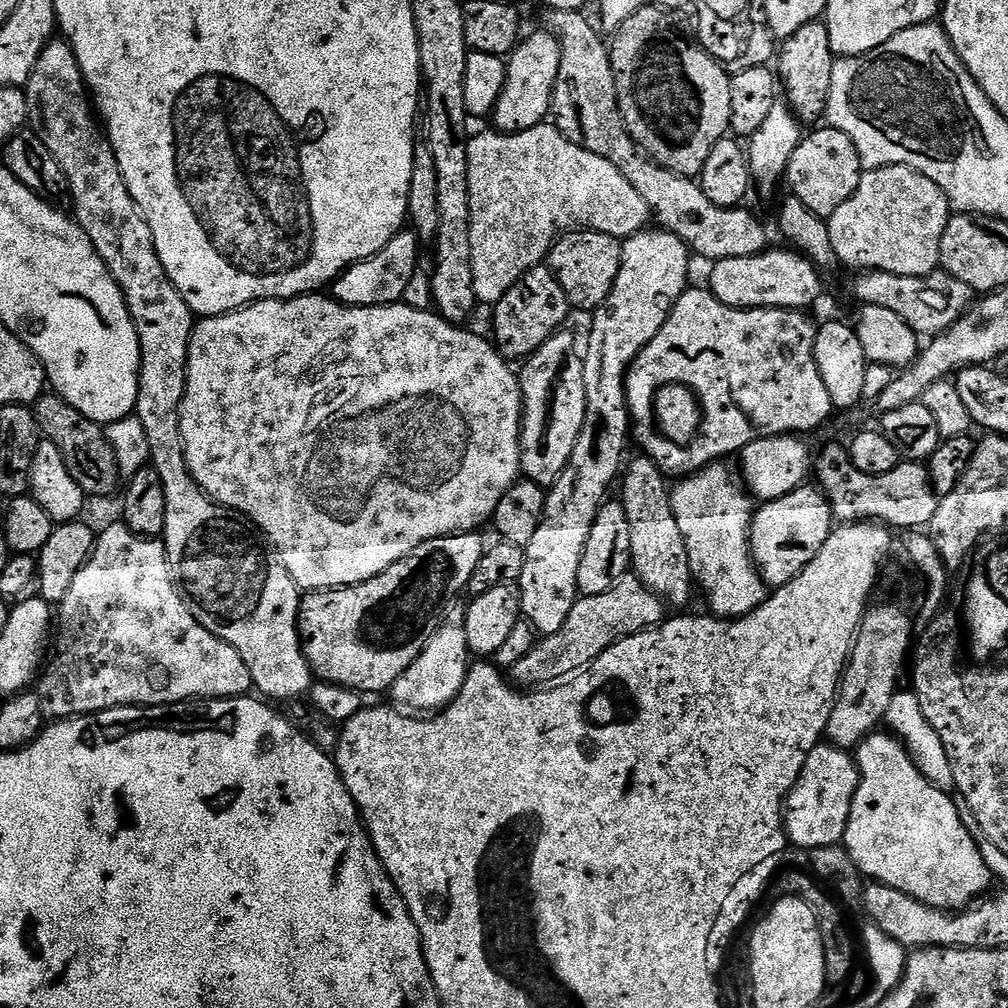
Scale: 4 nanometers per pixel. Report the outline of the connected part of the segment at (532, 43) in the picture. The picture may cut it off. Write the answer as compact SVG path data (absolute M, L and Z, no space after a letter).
M547 30L523 37L507 57L508 73L502 94L490 117L499 131L525 132L549 119L560 65L560 41Z

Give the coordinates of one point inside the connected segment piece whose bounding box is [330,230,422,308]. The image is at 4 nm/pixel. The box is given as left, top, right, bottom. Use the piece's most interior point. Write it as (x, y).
(381, 279)

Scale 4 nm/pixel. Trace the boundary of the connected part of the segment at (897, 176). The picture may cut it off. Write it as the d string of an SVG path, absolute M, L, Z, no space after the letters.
M891 164L888 168L865 171L858 182L858 190L834 210L827 222L830 242L834 242L834 254L838 254L841 265L899 276L928 276L940 268L940 243L949 219L950 205L939 186L904 164Z

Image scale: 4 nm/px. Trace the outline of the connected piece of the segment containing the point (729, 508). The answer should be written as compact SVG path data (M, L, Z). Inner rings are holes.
M717 462L691 473L677 483L680 484L677 488L675 485L671 489L670 495L678 530L686 542L692 579L708 599L707 611L729 621L754 611L766 598L766 585L752 559L748 542L754 500L737 473L732 473L726 465Z

